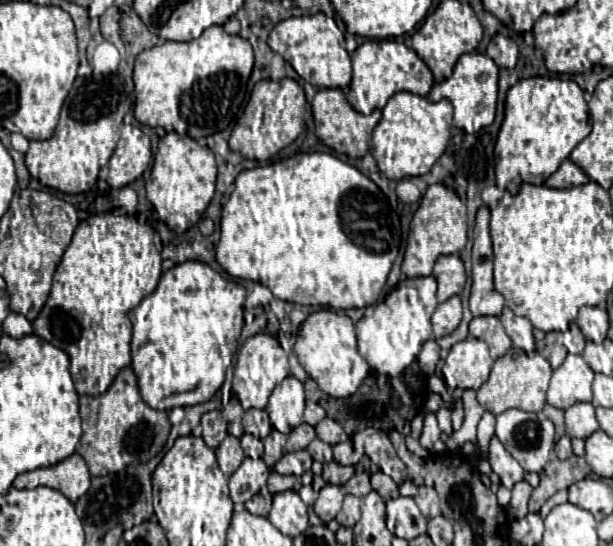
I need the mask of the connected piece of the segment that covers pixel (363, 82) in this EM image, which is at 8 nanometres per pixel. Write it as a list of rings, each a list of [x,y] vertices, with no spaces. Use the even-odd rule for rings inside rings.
[[[366,41],[362,43],[352,55],[352,83],[348,91],[348,103],[364,115],[370,115],[374,109],[382,109],[386,101],[398,93],[408,91],[414,95],[426,97],[434,85],[434,77],[428,69],[428,65],[404,43],[398,41]]]

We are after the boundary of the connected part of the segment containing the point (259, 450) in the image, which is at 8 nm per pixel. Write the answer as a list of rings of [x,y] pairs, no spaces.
[[[244,434],[240,438],[241,447],[247,457],[258,459],[264,452],[264,444],[261,439],[249,434]]]

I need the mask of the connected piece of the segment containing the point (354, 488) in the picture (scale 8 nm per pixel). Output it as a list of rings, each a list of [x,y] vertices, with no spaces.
[[[358,471],[358,473],[356,473],[348,483],[344,483],[342,487],[344,487],[346,493],[356,495],[356,497],[364,497],[364,495],[368,495],[368,493],[372,491],[372,487],[370,487],[370,477],[368,477],[368,473],[364,473],[364,471]]]

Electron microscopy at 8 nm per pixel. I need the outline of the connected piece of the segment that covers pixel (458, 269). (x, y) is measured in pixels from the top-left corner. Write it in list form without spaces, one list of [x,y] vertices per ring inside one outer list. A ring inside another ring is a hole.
[[[444,255],[436,261],[432,277],[438,281],[438,301],[444,303],[448,297],[458,295],[466,283],[462,259],[458,255]]]

